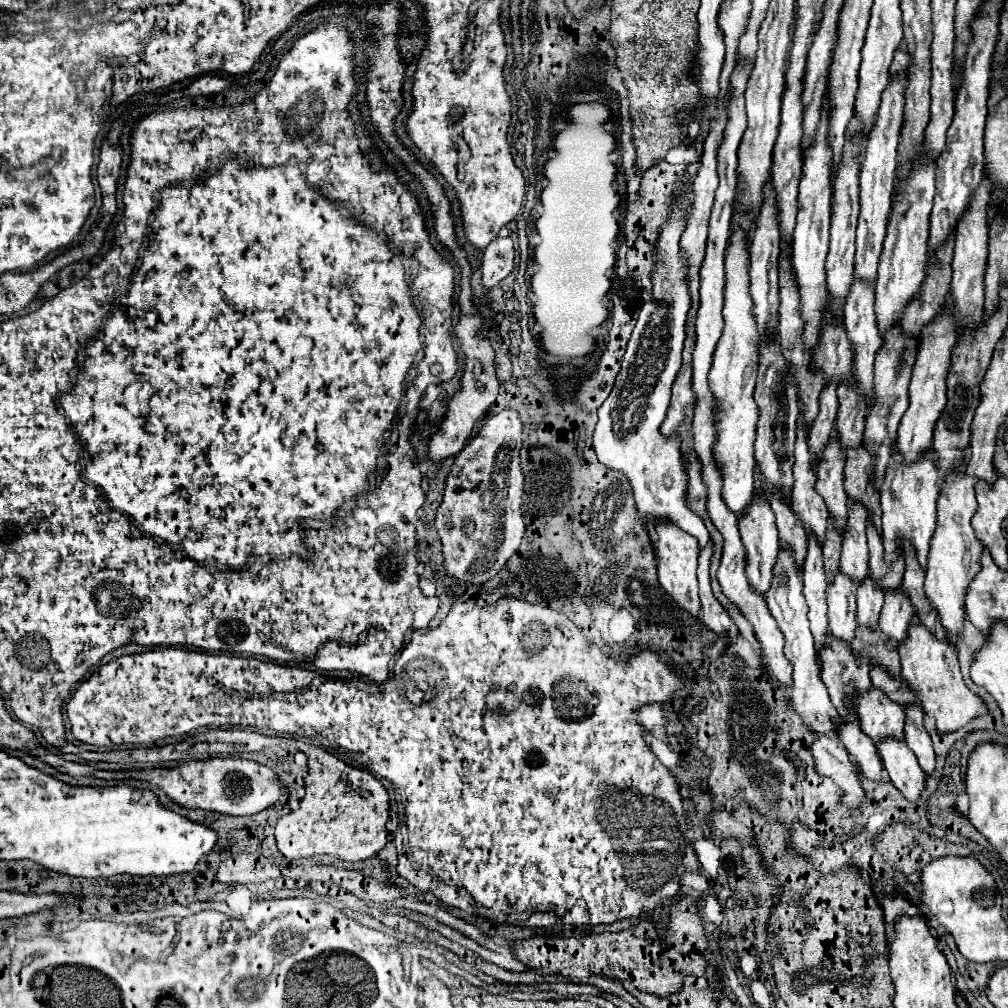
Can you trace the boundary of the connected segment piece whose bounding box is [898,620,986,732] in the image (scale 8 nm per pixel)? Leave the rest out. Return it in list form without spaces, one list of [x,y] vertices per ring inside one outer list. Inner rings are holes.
[[[920,620],[908,626],[908,636],[898,646],[902,662],[902,678],[910,688],[918,688],[922,694],[922,708],[936,720],[938,732],[954,732],[964,728],[978,714],[986,712],[986,704],[978,694],[974,694],[958,668],[958,650],[948,638],[936,638]]]

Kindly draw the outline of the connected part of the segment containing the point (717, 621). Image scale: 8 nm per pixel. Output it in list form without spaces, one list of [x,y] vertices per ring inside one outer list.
[[[708,542],[706,548],[702,548],[698,556],[698,582],[700,582],[700,602],[702,602],[702,616],[700,620],[706,622],[708,628],[712,628],[718,634],[728,634],[728,644],[736,644],[736,634],[738,628],[732,622],[728,610],[714,598],[712,588],[710,588],[710,558],[712,558],[712,542]]]

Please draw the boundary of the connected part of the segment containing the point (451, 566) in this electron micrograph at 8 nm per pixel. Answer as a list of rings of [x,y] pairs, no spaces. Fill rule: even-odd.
[[[506,410],[504,416],[488,418],[480,432],[454,458],[450,476],[446,480],[444,502],[436,514],[436,530],[442,540],[444,566],[450,576],[466,582],[486,584],[518,550],[526,532],[526,520],[522,514],[522,446],[520,414]],[[466,520],[474,522],[474,530],[470,534],[464,532]]]

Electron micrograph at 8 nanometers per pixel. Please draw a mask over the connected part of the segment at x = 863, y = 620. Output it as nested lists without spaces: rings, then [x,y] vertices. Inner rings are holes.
[[[868,574],[858,586],[856,586],[856,596],[858,596],[858,622],[870,628],[878,628],[878,616],[884,604],[884,592],[880,586],[874,584],[872,576]]]

